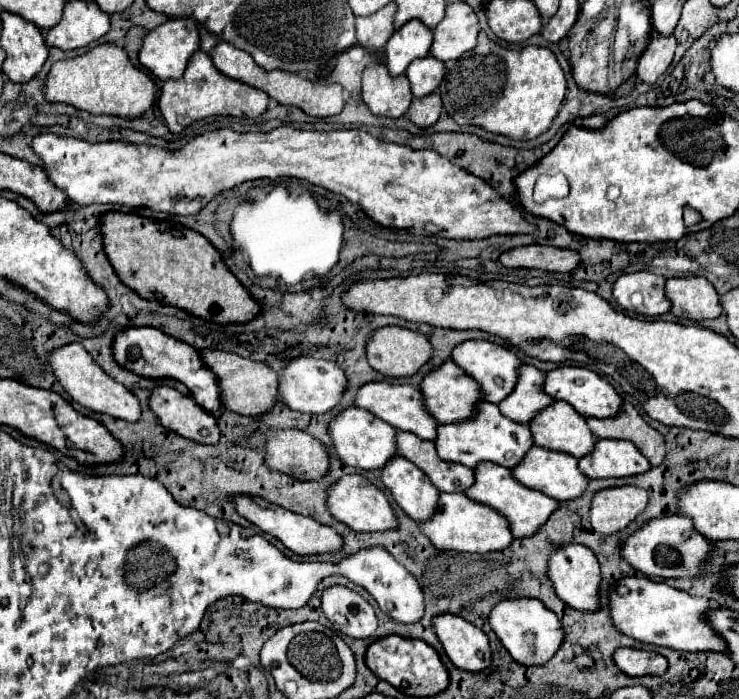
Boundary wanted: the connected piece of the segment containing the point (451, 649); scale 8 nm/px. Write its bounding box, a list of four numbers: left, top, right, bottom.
[431,613,491,671]

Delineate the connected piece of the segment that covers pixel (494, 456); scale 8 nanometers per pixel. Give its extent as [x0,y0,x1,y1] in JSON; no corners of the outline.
[433,401,531,469]

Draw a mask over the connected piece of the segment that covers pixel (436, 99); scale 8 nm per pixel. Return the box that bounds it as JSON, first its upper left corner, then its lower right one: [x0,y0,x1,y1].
[409,93,441,127]

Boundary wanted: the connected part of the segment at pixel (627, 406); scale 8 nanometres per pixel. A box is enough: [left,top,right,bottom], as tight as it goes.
[587,401,665,467]

